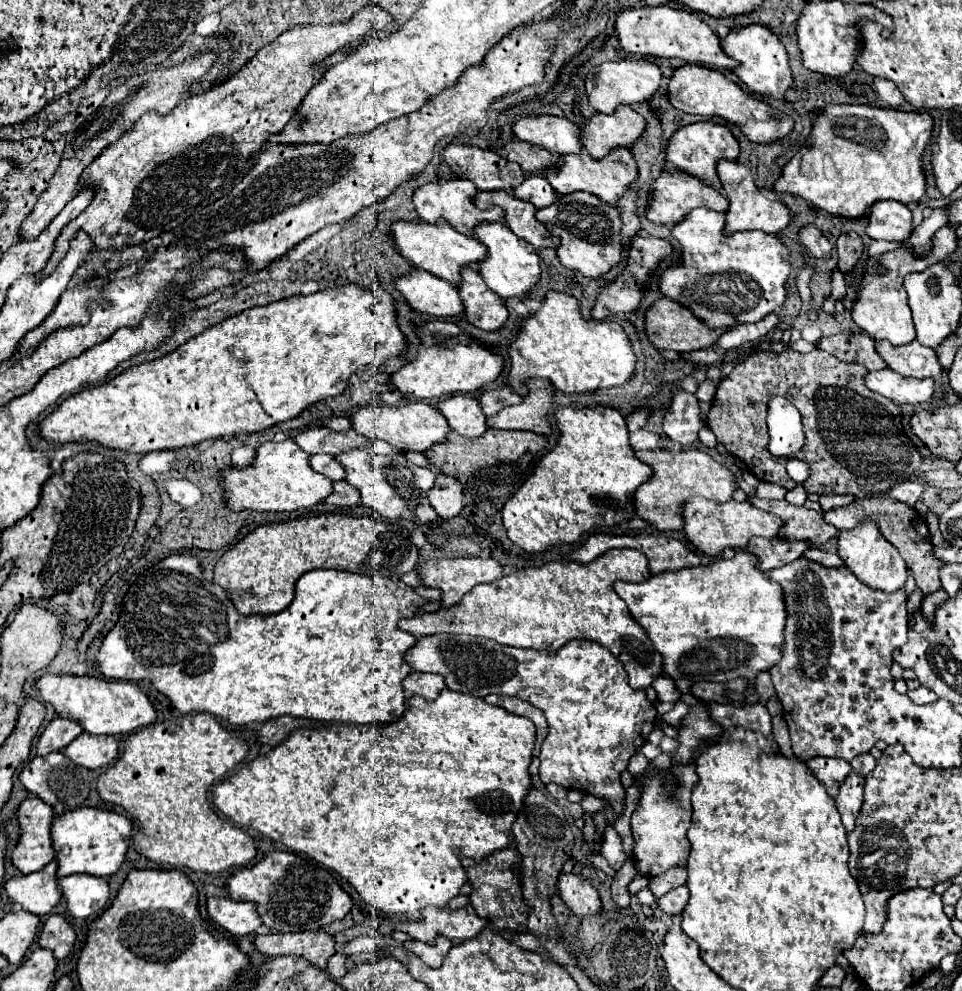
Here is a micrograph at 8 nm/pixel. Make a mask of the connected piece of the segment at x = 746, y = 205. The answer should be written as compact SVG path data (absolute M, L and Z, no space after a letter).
M721 160L717 164L717 174L723 184L723 194L729 200L729 210L725 214L725 220L727 220L725 234L735 234L735 232L745 232L745 230L761 230L761 232L769 232L769 234L779 234L781 230L785 230L789 226L791 210L785 204L767 200L755 186L755 176L745 164Z

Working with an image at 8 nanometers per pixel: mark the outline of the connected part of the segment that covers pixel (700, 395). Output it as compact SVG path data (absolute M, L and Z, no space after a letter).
M701 383L696 391L696 397L701 402L711 403L716 393L717 384Z

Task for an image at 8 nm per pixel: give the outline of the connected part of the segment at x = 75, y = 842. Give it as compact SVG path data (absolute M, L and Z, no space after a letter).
M81 806L73 812L65 812L63 816L53 818L51 838L55 848L55 860L59 864L57 876L69 874L93 874L93 876L113 876L119 866L125 862L125 854L133 836L133 822L117 812L87 808Z

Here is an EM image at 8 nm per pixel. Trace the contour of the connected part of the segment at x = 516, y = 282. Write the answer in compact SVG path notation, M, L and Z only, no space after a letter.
M503 222L477 226L475 234L477 234L477 240L487 246L487 258L483 262L479 262L479 272L485 280L485 284L493 292L497 292L503 300L529 296L531 290L541 280L541 260L539 260L537 248L533 248L529 242L515 236Z

